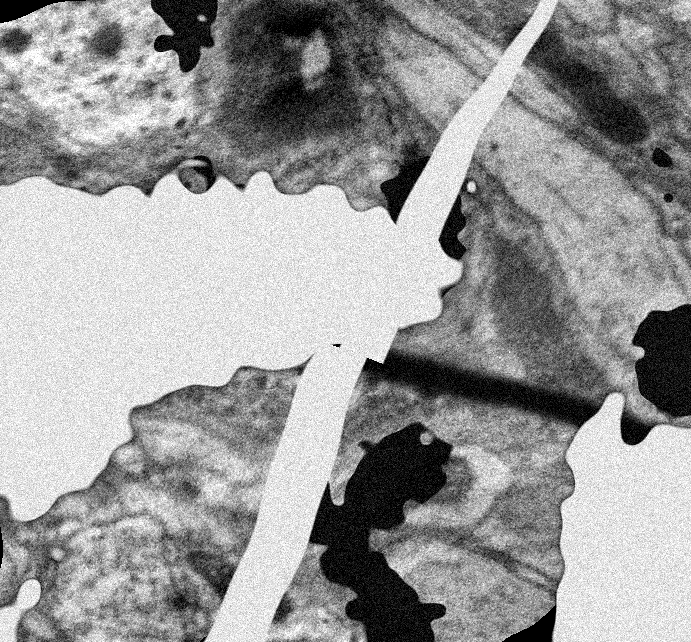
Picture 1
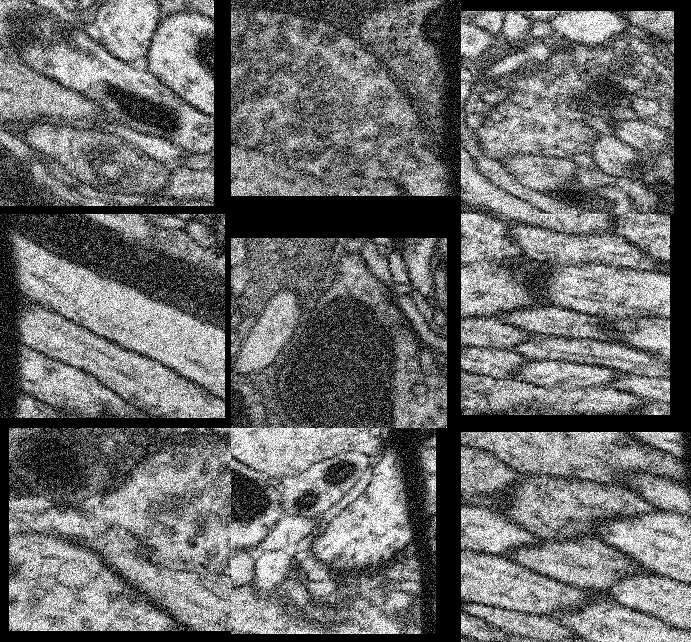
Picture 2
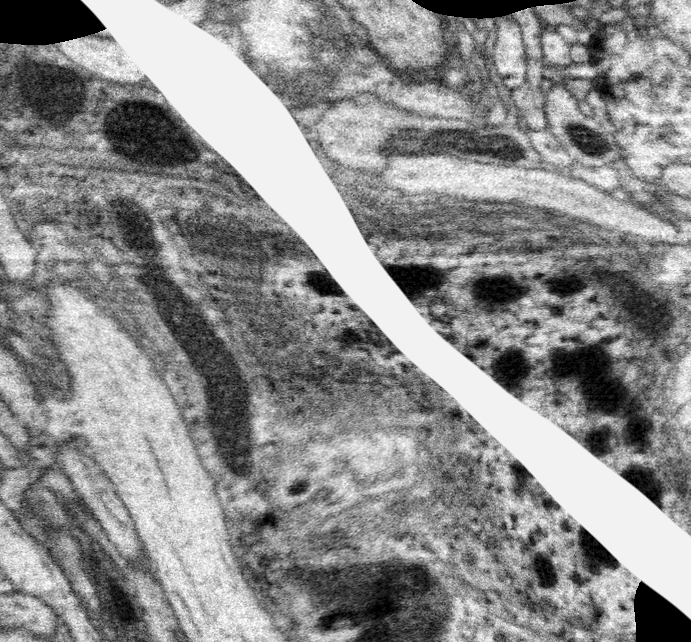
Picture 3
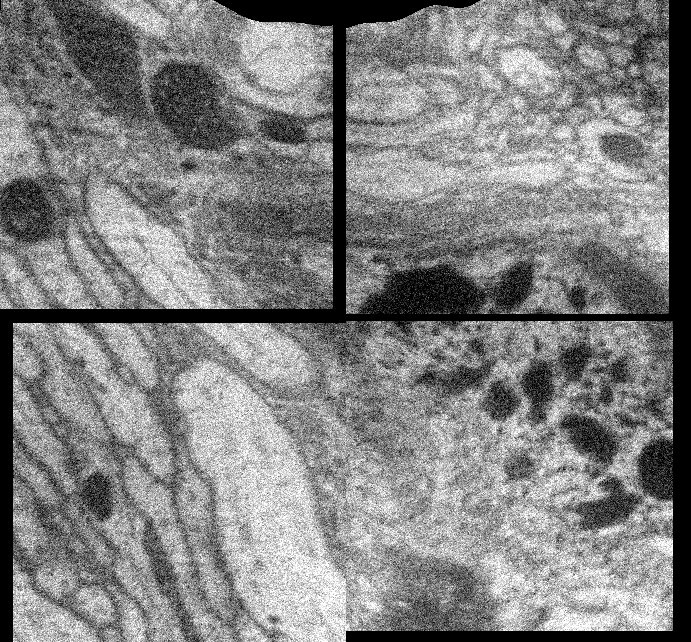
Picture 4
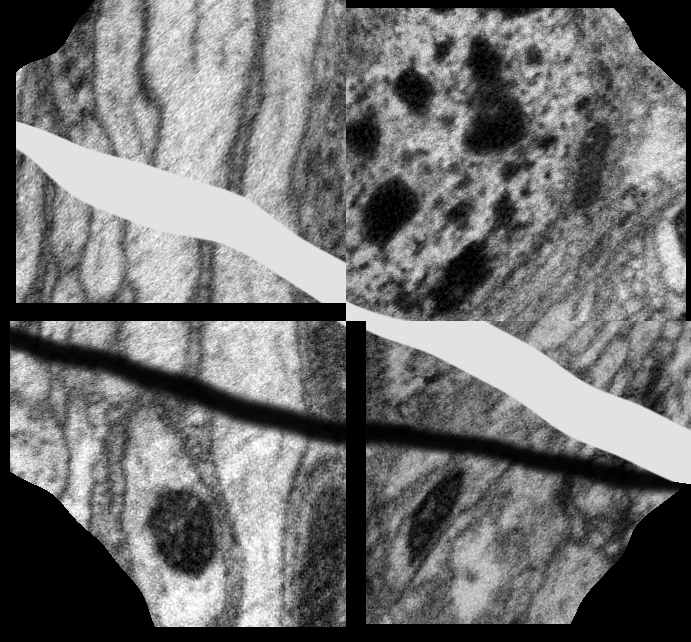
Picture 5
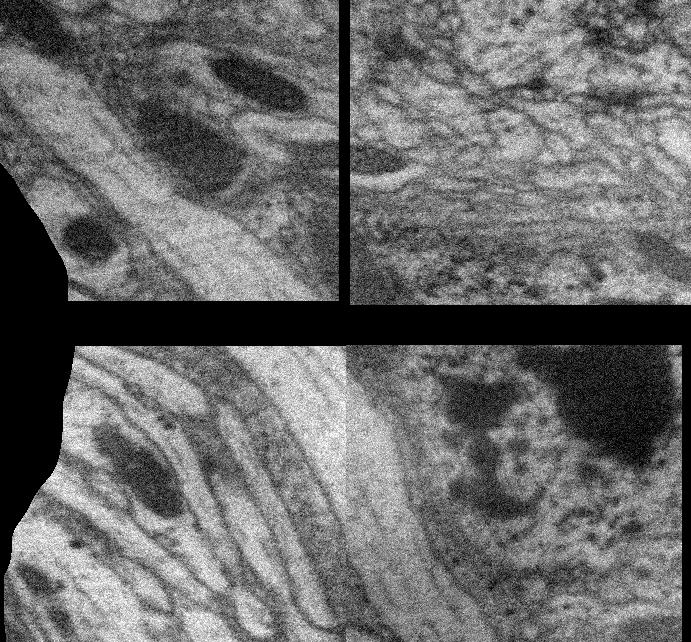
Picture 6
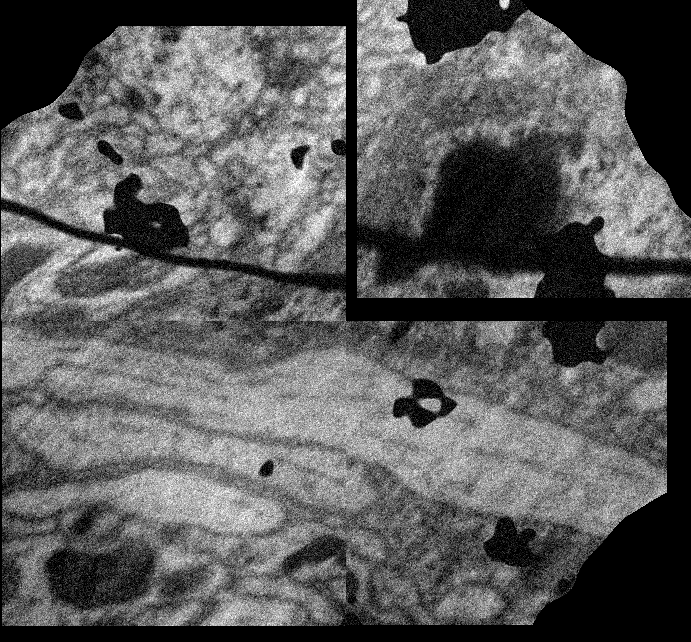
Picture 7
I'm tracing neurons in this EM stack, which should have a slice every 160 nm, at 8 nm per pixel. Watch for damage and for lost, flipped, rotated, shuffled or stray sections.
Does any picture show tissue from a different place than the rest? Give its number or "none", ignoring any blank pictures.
2

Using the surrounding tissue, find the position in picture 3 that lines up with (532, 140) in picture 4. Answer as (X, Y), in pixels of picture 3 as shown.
(523, 148)

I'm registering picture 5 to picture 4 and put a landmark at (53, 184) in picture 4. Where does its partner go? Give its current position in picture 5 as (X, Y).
(214, 551)

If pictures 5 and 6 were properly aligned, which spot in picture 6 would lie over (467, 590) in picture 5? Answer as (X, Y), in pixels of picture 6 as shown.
(281, 18)

